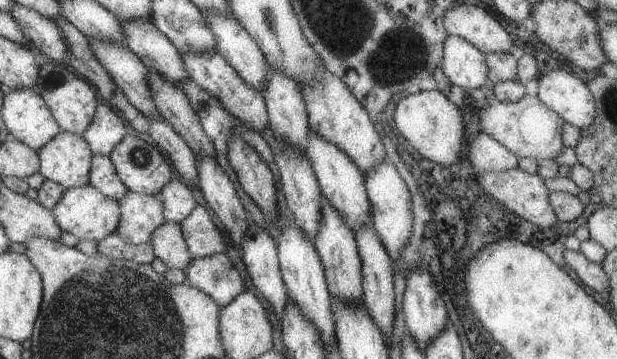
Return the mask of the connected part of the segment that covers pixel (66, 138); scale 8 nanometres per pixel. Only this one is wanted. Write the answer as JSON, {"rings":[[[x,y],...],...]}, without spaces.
{"rings":[[[61,131],[55,139],[51,139],[43,149],[39,150],[41,158],[41,167],[39,173],[46,177],[47,180],[54,180],[63,185],[65,189],[77,188],[90,184],[91,163],[93,162],[94,153],[89,147],[87,140],[79,134],[70,131]]]}

